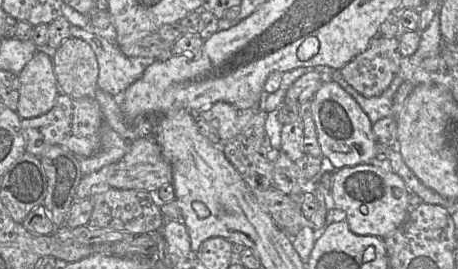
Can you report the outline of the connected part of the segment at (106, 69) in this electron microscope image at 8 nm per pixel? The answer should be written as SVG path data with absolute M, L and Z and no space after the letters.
M73 25L70 37L80 38L91 46L98 62L97 88L112 96L120 96L144 72L145 67L133 64L112 39Z

